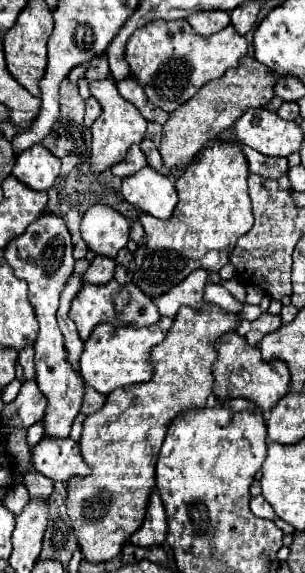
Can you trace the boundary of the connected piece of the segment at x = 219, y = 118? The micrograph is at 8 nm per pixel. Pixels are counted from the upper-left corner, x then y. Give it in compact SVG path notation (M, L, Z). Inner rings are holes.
M246 56L240 60L240 66L236 70L228 70L218 80L208 82L202 86L202 90L184 102L178 110L168 114L168 122L162 128L162 140L160 140L160 156L164 160L166 170L176 170L176 166L188 166L196 154L206 146L210 140L220 134L220 130L228 130L234 126L234 122L248 110L248 108L262 108L266 106L274 96L274 84L278 76L270 72L264 64L258 60Z

